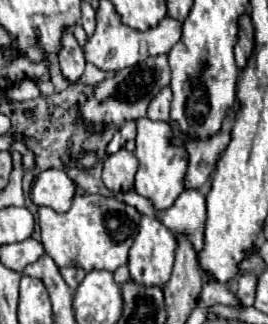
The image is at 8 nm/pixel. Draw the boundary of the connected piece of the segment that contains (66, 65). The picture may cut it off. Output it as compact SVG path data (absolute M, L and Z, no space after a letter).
M63 28L61 36L61 50L59 50L59 64L61 72L69 82L77 82L77 78L85 70L85 60L83 60L83 50L79 42L75 40L71 28Z

